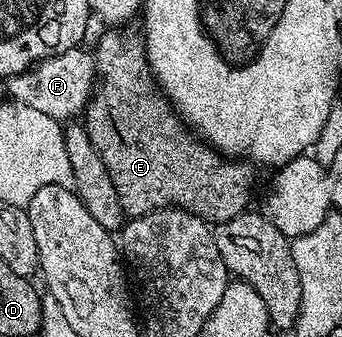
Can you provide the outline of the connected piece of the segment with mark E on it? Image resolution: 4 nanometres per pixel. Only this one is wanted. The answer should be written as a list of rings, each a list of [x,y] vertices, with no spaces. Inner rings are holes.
[[[113,26],[103,35],[97,37],[95,47],[97,47],[97,50],[95,49],[95,72],[99,79],[96,81],[91,97],[89,97],[89,103],[85,105],[83,123],[91,138],[91,146],[95,146],[95,150],[99,150],[99,154],[103,158],[103,166],[107,166],[107,174],[111,174],[111,182],[115,182],[115,194],[119,194],[119,206],[123,206],[126,217],[146,216],[147,213],[160,208],[186,208],[189,212],[194,212],[196,216],[206,220],[210,225],[220,226],[228,224],[231,218],[246,211],[250,207],[249,199],[253,196],[254,165],[244,158],[230,158],[218,152],[217,149],[202,142],[190,131],[185,121],[177,115],[177,109],[170,104],[168,96],[161,91],[157,81],[153,78],[145,49],[144,35],[138,29],[136,32],[133,26]]]

